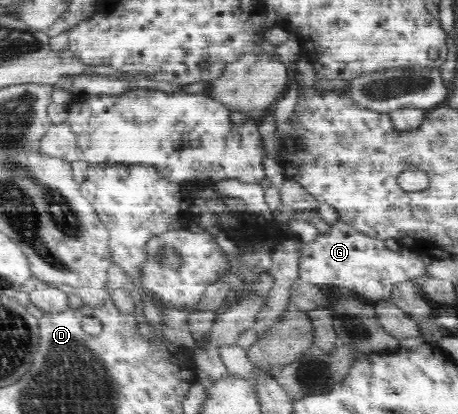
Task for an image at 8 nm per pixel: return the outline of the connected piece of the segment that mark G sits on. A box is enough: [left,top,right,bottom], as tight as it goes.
[296,219,426,302]

